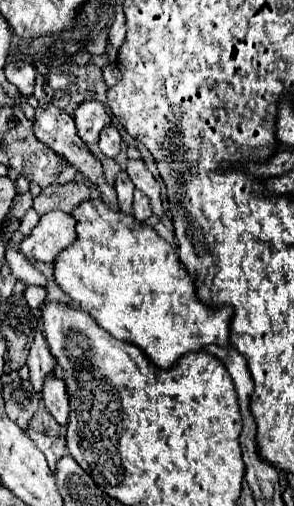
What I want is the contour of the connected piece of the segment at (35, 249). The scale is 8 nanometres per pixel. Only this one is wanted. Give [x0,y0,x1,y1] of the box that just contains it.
[18,211,74,263]

